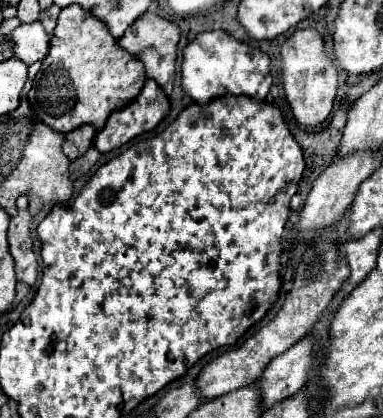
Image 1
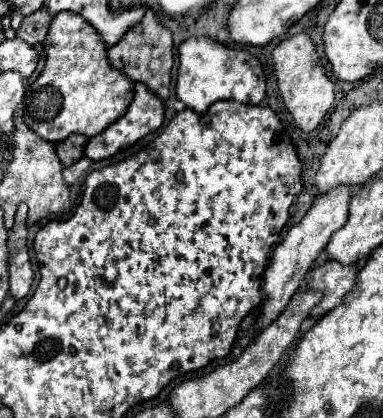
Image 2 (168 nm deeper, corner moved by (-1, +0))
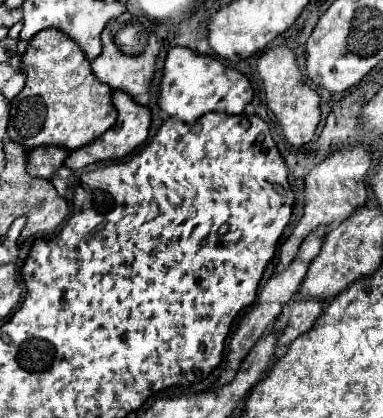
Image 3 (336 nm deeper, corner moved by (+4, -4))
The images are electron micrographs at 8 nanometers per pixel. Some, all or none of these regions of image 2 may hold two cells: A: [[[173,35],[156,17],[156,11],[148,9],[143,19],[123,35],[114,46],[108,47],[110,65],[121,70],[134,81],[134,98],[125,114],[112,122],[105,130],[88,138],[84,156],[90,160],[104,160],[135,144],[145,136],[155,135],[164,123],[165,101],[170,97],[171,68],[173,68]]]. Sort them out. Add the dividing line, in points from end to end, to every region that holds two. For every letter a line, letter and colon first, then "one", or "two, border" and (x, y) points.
A: two, border (134, 83), (141, 81), (164, 102)

